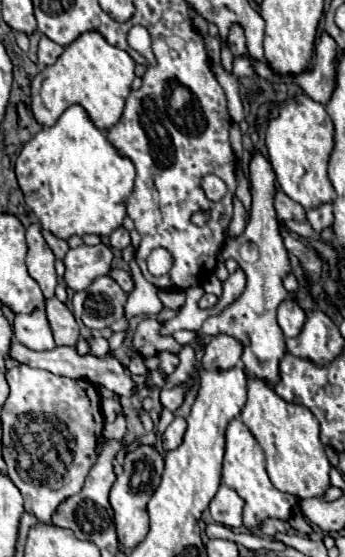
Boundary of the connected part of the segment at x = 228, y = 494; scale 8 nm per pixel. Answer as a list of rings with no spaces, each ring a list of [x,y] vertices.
[[[221,483],[217,495],[209,503],[209,511],[211,511],[211,517],[217,523],[221,523],[225,527],[231,527],[231,529],[237,529],[243,523],[241,521],[243,505],[245,505],[245,501],[231,487]]]

